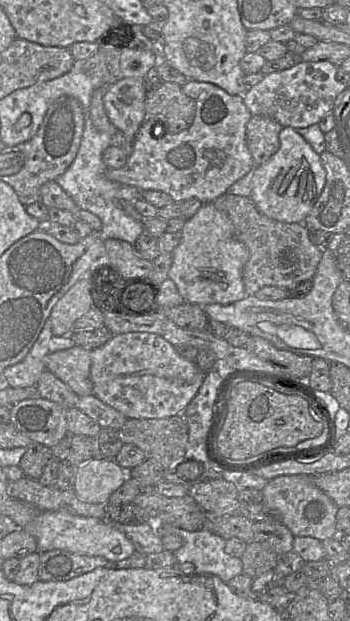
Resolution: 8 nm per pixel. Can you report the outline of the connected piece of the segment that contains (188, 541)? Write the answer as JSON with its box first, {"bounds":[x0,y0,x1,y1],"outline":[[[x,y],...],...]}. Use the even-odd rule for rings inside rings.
{"bounds":[157,525,242,583],"outline":[[[157,525],[183,539],[183,545],[174,552],[176,562],[190,562],[197,574],[211,574],[227,583],[242,574],[242,560],[225,553],[226,539],[208,528],[188,531],[170,525]]]}

